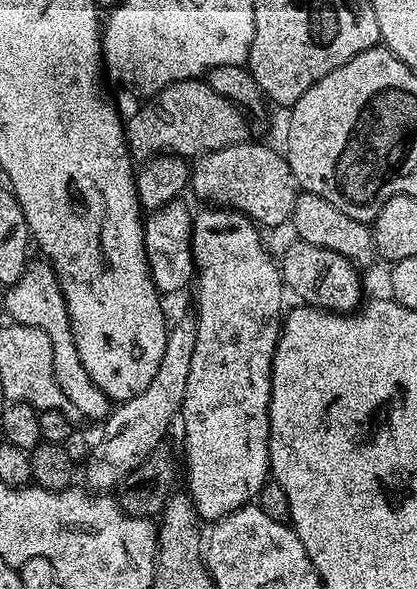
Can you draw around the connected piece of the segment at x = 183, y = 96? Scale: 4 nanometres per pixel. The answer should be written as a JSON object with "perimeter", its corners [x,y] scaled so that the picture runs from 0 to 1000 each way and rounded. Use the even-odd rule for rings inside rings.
{"perimeter":[[[489,134],[432,136],[388,149],[362,173],[348,173],[312,204],[297,205],[300,243],[309,248],[309,263],[329,275],[388,261],[472,268],[542,244],[580,243],[597,224],[588,204],[590,192],[520,160]]]}

